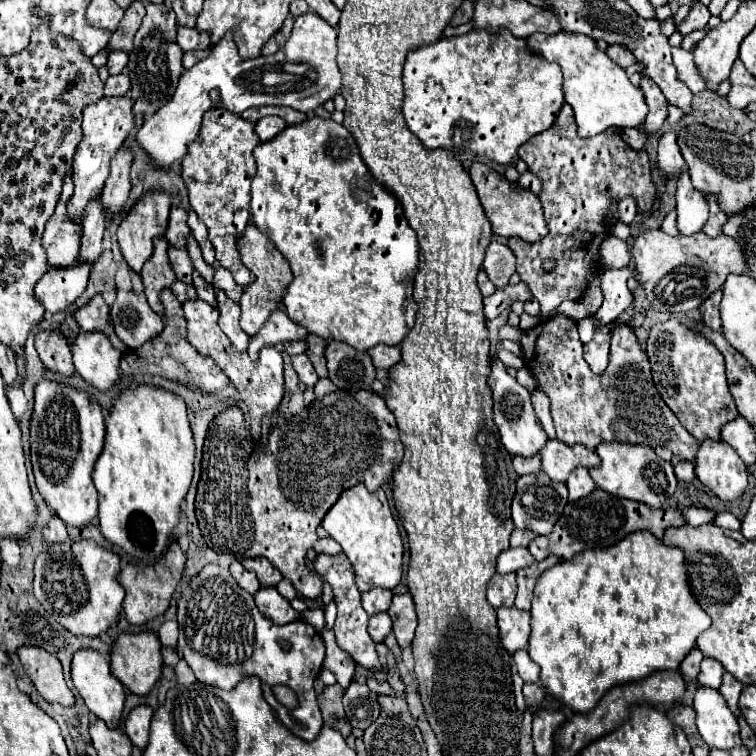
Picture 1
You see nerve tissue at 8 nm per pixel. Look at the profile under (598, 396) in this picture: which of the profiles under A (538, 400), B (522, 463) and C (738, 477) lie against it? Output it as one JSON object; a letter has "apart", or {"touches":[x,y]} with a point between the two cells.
{"A":{"touches":[550,410]},"B":"apart","C":{"touches":[696,452]}}

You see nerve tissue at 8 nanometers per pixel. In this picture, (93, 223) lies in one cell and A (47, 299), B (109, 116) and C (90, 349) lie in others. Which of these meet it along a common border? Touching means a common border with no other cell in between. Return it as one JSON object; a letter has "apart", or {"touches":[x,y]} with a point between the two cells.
{"A":{"touches":[83,263]},"B":{"touches":[86,207]},"C":"apart"}

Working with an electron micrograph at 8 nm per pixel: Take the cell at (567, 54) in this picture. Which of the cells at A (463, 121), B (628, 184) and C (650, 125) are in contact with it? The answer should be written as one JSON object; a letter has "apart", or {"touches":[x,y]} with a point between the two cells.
{"A":{"touches":[550,62]},"B":{"touches":[576,124]},"C":{"touches":[646,104]}}

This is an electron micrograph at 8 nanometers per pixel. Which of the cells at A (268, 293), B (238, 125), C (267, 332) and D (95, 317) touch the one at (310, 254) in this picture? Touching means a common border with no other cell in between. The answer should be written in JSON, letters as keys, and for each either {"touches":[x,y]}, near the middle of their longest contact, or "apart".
{"A":{"touches":[281,255]},"B":{"touches":[252,179]},"C":{"touches":[295,321]},"D":"apart"}

